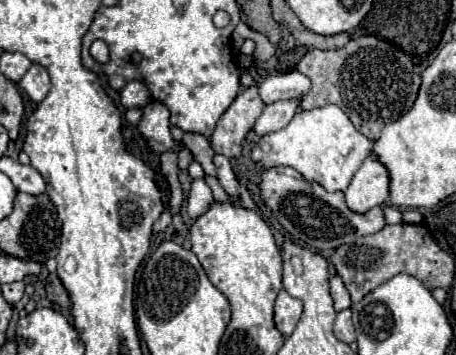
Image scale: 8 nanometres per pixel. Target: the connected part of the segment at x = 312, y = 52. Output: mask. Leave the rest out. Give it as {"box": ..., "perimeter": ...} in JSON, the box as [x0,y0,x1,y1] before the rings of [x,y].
{"box":[297,35,421,141],"perimeter":[[[373,35],[351,39],[345,47],[335,49],[335,51],[309,49],[305,53],[305,57],[297,63],[297,71],[311,79],[311,91],[303,97],[301,109],[315,109],[315,107],[333,103],[333,105],[341,107],[343,113],[351,119],[351,123],[357,127],[357,131],[363,133],[371,141],[375,141],[379,137],[379,131],[383,125],[397,121],[413,107],[419,87],[421,87],[421,75],[415,73],[411,59],[397,45],[393,45],[385,39],[373,37]]]}

